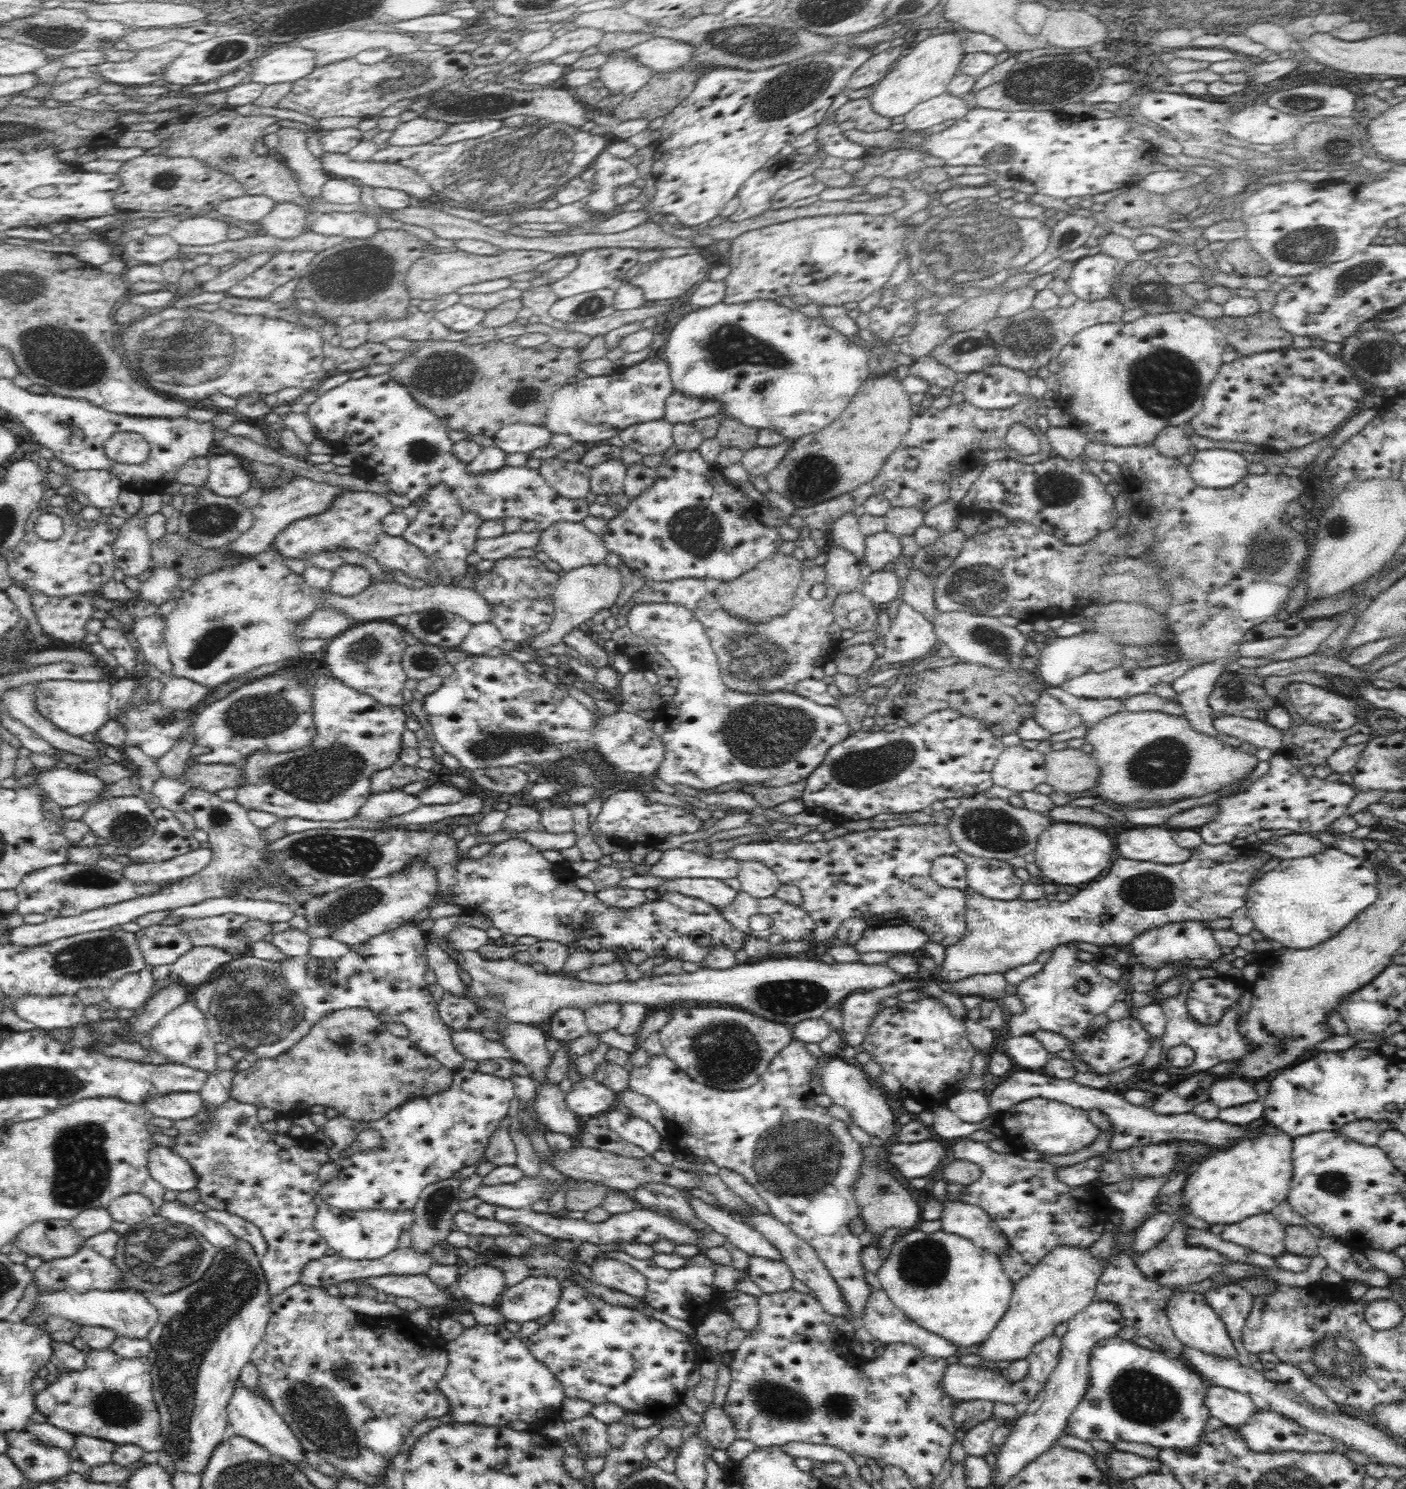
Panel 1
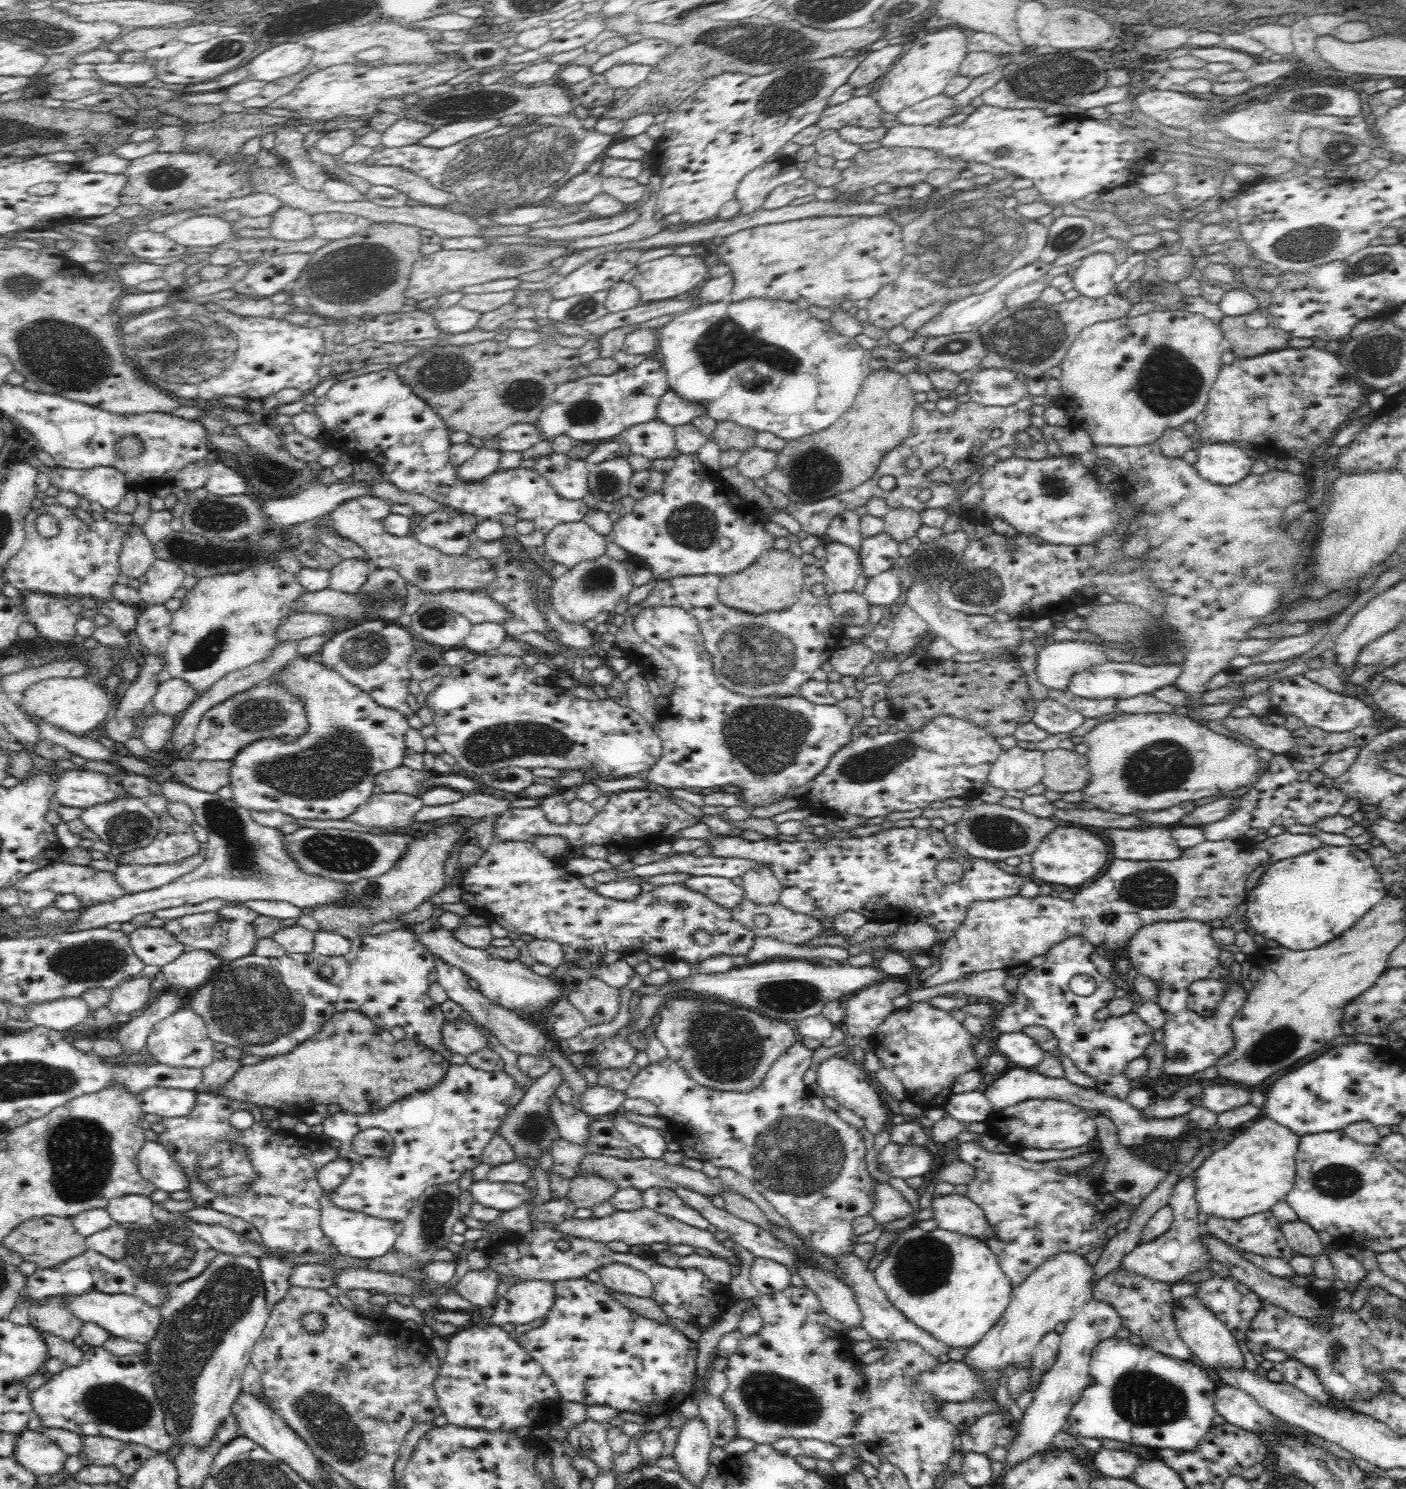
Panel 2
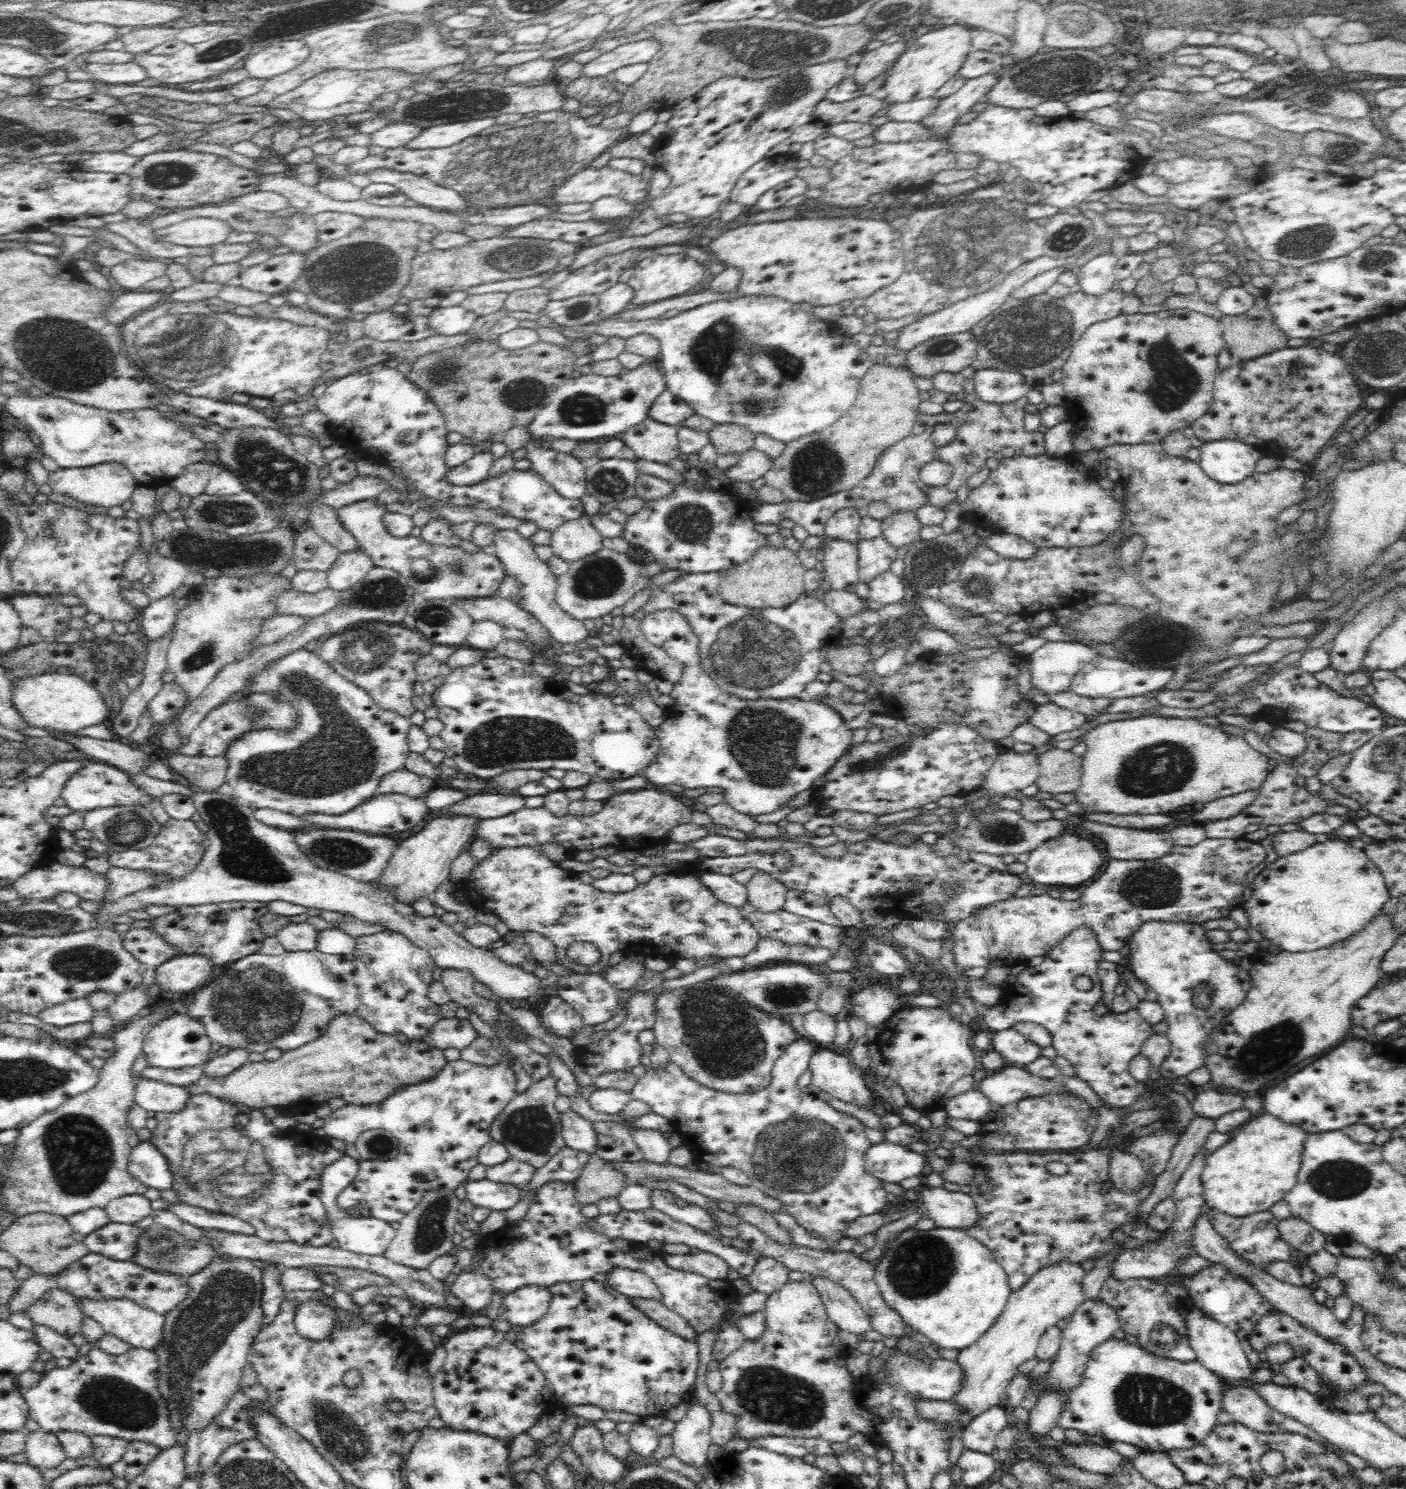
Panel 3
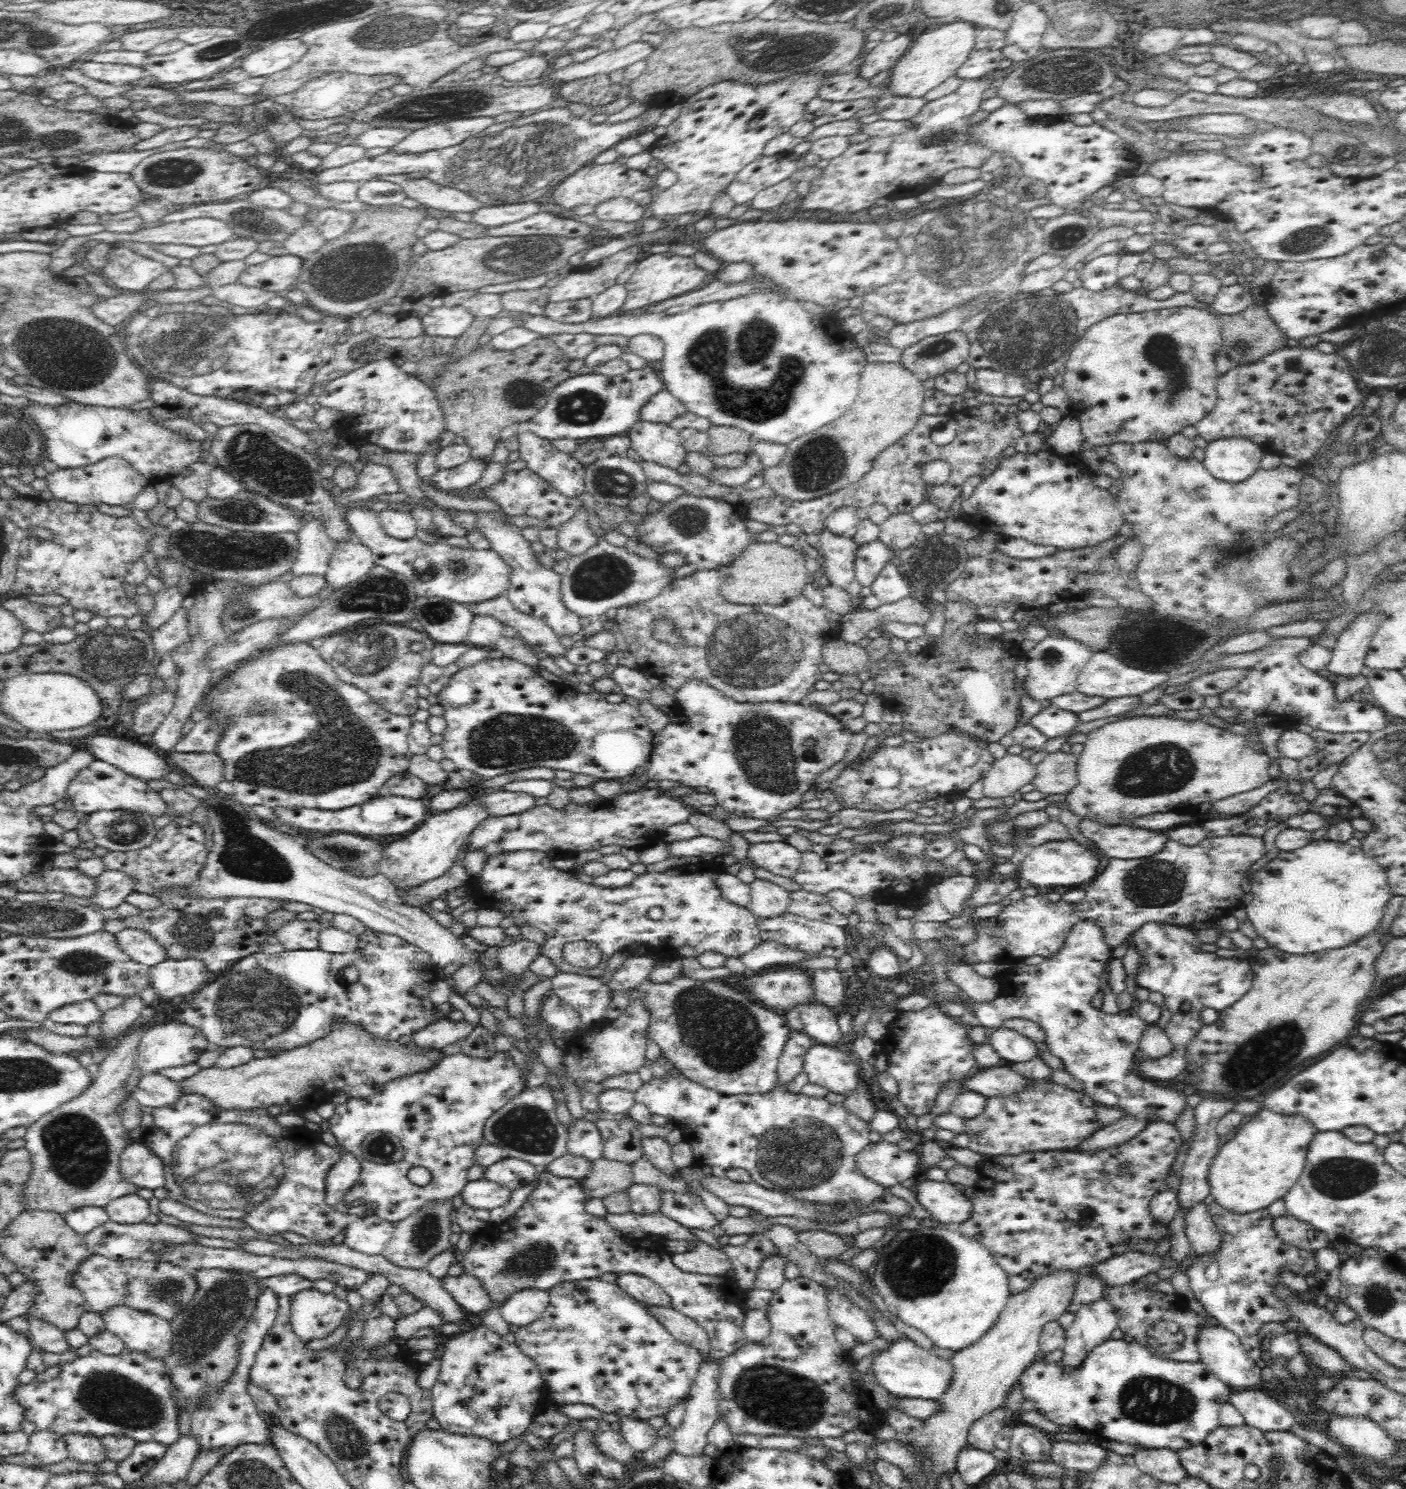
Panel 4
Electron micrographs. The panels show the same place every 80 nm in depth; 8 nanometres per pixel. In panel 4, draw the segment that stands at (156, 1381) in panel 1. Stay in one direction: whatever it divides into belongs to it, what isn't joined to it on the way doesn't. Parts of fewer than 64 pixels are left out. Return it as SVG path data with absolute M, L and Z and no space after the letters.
M200 1268L192 1273L196 1281L196 1292L188 1304L174 1318L170 1318L170 1331L172 1331L172 1348L162 1358L166 1375L172 1381L170 1397L176 1403L178 1417L184 1411L194 1412L196 1409L207 1409L211 1400L223 1389L229 1378L233 1375L239 1361L238 1335L247 1327L248 1321L256 1308L260 1296L261 1280L256 1279L252 1273L236 1270L220 1270L220 1268Z

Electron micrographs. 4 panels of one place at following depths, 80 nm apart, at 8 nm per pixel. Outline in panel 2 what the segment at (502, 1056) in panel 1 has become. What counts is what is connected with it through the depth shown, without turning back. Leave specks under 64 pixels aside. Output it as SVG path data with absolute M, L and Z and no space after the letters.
M446 1022L442 1028L442 1037L446 1048L464 1057L478 1054L482 1050L493 1050L483 1032L472 1024Z

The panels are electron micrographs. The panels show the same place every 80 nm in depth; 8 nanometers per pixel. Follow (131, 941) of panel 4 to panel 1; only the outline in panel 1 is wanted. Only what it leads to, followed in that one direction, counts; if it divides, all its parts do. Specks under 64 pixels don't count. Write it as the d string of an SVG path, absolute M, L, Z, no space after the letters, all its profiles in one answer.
M154 925L141 928L136 933L140 950L144 955L145 961L150 966L162 966L162 964L174 964L180 956L192 950L193 944L187 933L179 929L179 925Z

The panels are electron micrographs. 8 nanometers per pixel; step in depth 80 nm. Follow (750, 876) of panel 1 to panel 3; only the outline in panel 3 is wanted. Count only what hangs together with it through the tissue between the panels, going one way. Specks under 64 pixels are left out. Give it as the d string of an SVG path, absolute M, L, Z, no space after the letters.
M758 871L745 884L747 902L758 908L760 912L774 912L783 908L787 888L776 879L775 874Z

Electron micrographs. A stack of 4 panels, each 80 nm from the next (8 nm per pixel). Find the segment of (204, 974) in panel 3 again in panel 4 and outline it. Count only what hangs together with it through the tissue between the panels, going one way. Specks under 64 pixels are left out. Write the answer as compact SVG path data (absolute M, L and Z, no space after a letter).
M197 958L166 959L149 967L149 975L158 1001L196 993L212 978L205 963Z

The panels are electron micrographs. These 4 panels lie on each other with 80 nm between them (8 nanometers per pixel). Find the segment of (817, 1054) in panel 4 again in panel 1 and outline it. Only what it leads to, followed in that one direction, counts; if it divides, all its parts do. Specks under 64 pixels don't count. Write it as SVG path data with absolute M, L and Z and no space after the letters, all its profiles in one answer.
M834 1057L834 1060L822 1068L822 1084L825 1093L831 1098L833 1104L842 1106L850 1116L850 1120L860 1127L862 1131L873 1137L874 1140L884 1141L884 1144L891 1144L895 1141L899 1125L896 1116L886 1103L886 1098L880 1089L874 1089L866 1079L867 1075L862 1068L850 1064L841 1058Z

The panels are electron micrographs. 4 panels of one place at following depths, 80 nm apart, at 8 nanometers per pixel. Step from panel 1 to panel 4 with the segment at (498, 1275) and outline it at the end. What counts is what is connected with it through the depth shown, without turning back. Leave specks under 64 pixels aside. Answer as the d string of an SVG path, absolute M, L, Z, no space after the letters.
M468 1274L461 1276L447 1276L442 1279L443 1287L452 1295L452 1298L466 1310L467 1314L478 1314L487 1310L492 1304L486 1289L480 1280Z

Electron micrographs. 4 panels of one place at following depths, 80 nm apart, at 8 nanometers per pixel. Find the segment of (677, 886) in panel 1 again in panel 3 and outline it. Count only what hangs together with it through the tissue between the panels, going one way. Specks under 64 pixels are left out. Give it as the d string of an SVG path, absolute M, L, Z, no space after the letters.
M702 873L698 881L716 897L716 900L740 908L744 902L747 902L746 887L739 884L731 876Z

